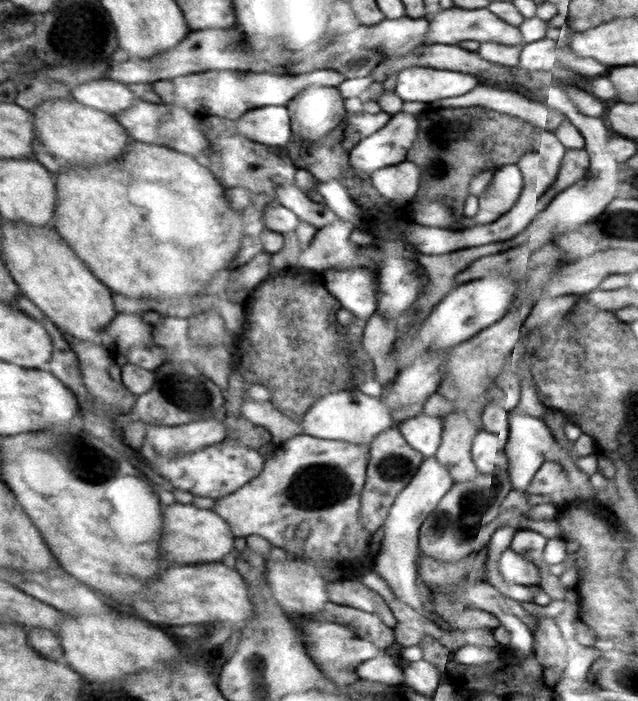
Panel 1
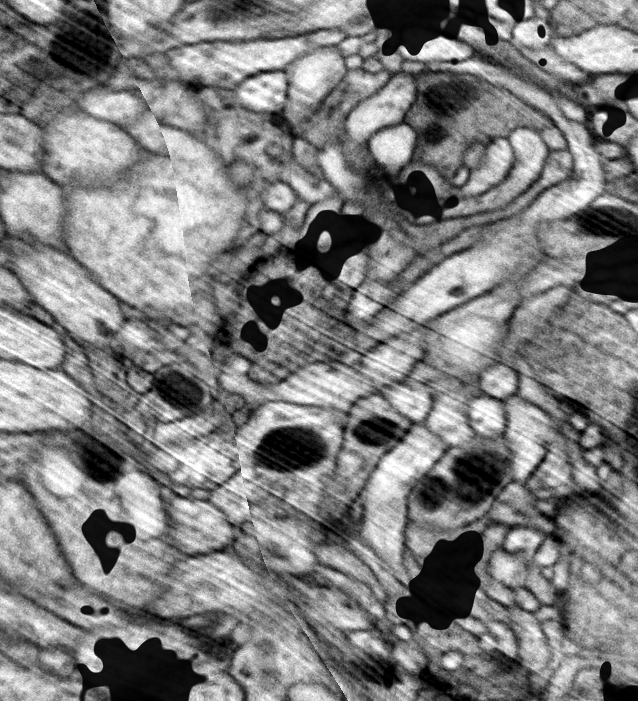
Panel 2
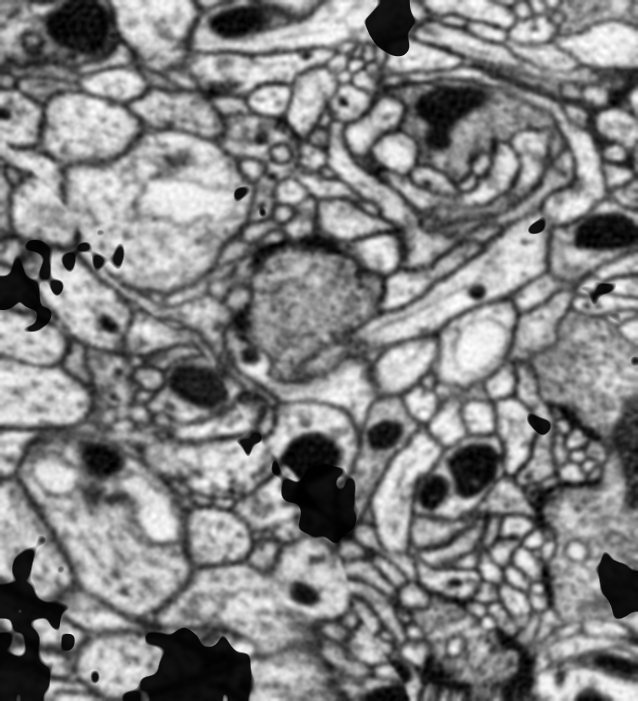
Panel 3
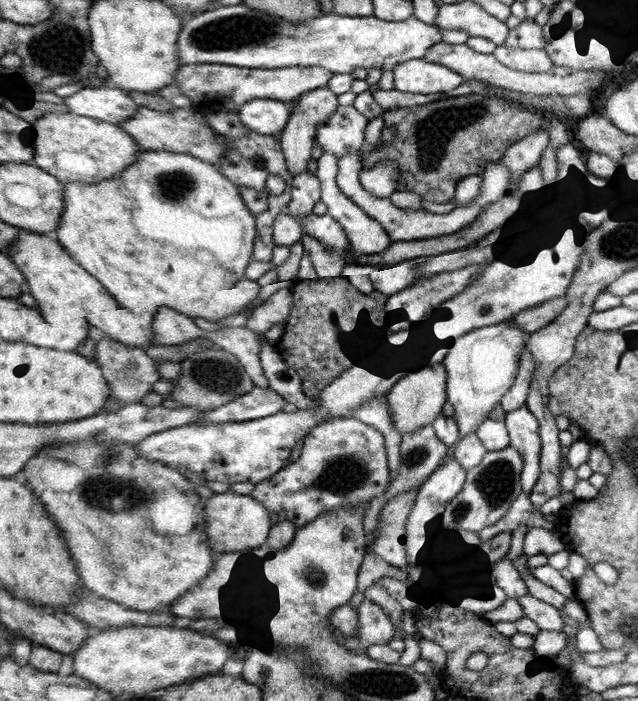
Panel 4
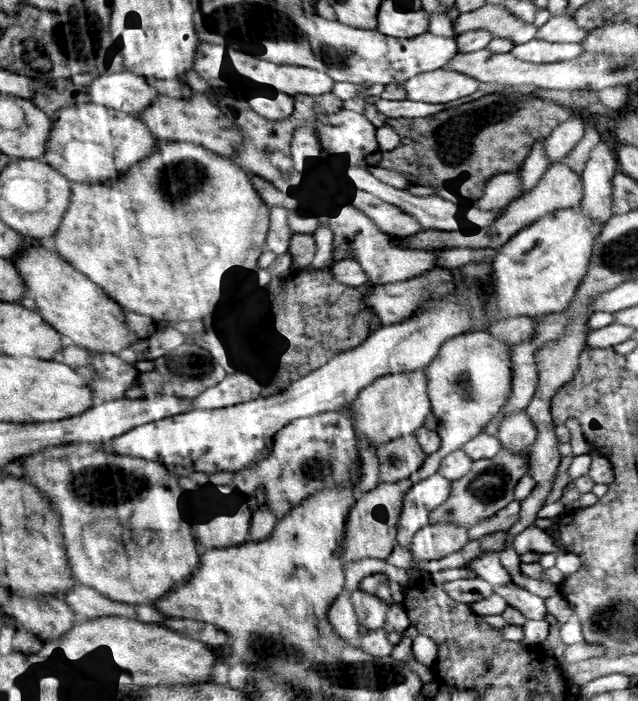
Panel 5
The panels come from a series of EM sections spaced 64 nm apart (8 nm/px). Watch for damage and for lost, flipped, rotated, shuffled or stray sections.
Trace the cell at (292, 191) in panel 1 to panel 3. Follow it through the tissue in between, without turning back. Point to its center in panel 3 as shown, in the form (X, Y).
(320, 188)

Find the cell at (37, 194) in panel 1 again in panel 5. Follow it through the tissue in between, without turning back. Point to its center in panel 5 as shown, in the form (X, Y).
(43, 222)

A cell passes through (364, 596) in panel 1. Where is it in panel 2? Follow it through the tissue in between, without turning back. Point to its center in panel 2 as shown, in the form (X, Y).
(334, 556)

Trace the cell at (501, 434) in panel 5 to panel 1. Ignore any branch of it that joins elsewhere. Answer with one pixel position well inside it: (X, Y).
(530, 444)

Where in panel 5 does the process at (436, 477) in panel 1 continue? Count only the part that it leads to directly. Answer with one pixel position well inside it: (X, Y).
(424, 497)

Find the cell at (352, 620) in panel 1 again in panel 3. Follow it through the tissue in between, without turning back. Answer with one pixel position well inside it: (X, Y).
(379, 605)

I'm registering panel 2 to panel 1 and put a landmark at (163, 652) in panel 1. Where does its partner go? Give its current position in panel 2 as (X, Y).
(177, 645)

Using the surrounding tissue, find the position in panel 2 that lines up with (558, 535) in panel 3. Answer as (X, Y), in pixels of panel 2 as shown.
(572, 553)

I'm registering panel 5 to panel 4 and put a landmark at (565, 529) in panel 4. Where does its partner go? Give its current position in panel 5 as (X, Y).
(559, 533)

